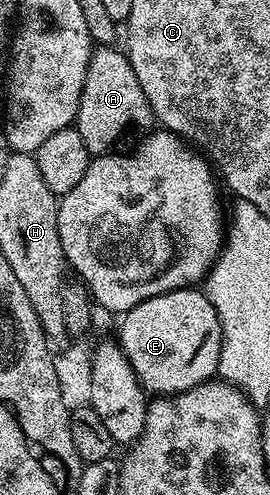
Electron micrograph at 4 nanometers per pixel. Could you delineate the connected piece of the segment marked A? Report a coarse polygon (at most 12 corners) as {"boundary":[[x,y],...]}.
{"boundary":[[93,50],[74,126],[94,157],[154,121],[127,54]]}

